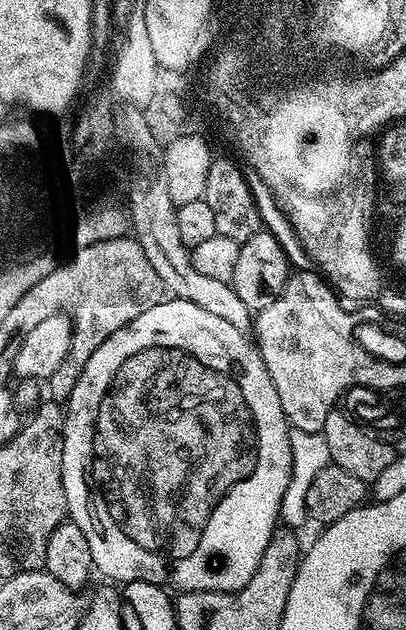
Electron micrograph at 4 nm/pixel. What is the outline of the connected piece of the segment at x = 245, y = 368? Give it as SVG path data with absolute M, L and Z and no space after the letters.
M162 299L151 311L143 311L139 319L131 319L127 327L119 327L87 359L87 367L83 367L83 375L79 375L79 383L75 383L75 391L71 391L64 406L63 491L67 495L68 520L74 521L83 535L87 535L94 570L110 582L146 581L187 593L234 593L251 583L251 575L255 575L273 530L279 525L280 501L292 475L292 449L290 424L283 415L275 383L271 383L256 344L241 333L244 333L242 326L227 323L227 319L219 319L219 315L208 313L195 303Z

